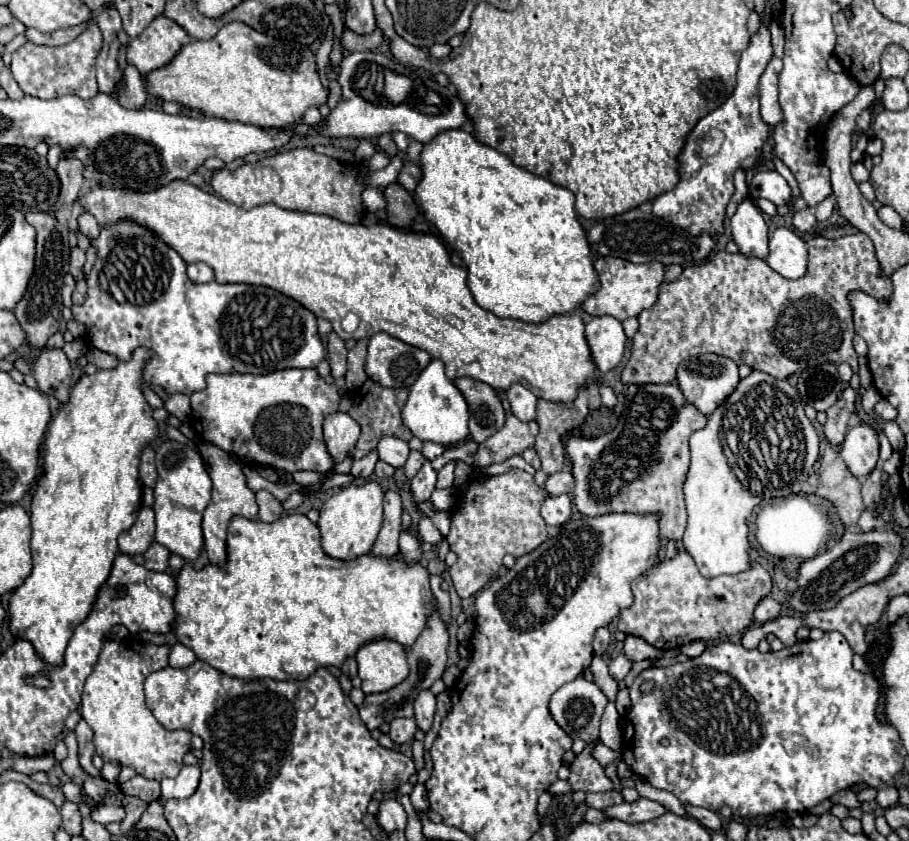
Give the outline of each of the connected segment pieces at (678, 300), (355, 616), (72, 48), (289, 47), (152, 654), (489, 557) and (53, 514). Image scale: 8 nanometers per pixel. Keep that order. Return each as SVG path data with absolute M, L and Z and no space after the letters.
M866 234L842 236L830 240L816 236L808 240L808 272L798 280L782 278L764 260L750 260L742 254L728 254L726 250L714 252L708 262L694 264L682 270L674 282L660 286L658 302L638 314L640 328L634 336L632 356L622 370L624 384L668 384L676 380L676 368L682 360L698 354L720 354L732 358L736 364L746 364L752 370L768 372L774 378L788 378L802 372L808 366L824 362L848 362L858 372L858 354L854 358L852 348L852 310L848 302L850 290L864 290L876 298L888 298L892 294L890 276L882 274L880 262L876 260L874 244Z
M288 514L282 516L280 520L272 524L264 524L260 520L246 520L246 518L234 518L228 528L228 560L224 566L214 566L208 564L202 570L194 570L190 564L184 564L180 574L176 576L176 586L178 594L174 598L174 608L176 608L176 622L174 622L174 636L178 642L184 646L192 648L198 660L208 662L216 670L234 676L234 678L272 678L272 680L304 680L312 672L316 672L320 666L330 668L330 666L342 666L346 658L352 658L360 646L374 642L374 640L394 640L400 642L406 650L412 648L416 638L422 634L426 628L428 616L434 612L434 594L430 590L430 572L426 566L420 562L402 562L400 554L392 558L382 558L374 554L364 554L354 560L336 560L330 558L322 546L320 546L320 528L308 520L304 514Z
M92 20L88 28L66 46L48 48L48 46L36 46L32 42L26 42L12 56L12 74L20 84L20 88L24 90L24 94L38 96L38 98L58 98L64 94L76 94L88 100L98 94L94 62L100 48L102 48L102 32L98 24Z
M242 22L226 24L212 40L196 40L186 44L170 64L146 76L146 86L150 96L156 100L162 98L178 102L206 116L236 120L242 124L256 124L260 128L288 128L300 122L310 106L320 108L322 104L326 104L330 94L330 90L320 82L316 70L316 54L312 48L306 48L298 42L290 44L278 38L270 38Z
M106 640L98 664L86 678L80 704L82 718L94 730L96 754L104 762L130 766L136 770L136 774L148 780L176 776L184 766L184 754L192 750L192 732L164 730L144 702L144 680L148 674L168 666L168 652L168 644L154 646L140 640L128 640L126 644Z
M518 468L466 484L452 510L450 534L446 536L450 550L458 556L458 562L450 568L450 576L460 598L478 594L502 568L506 554L520 558L548 538L546 524L540 516L544 500L544 488L534 482L532 474Z
M136 348L132 358L118 362L114 370L98 370L92 376L82 376L72 388L68 404L60 406L46 432L44 472L36 482L30 510L34 568L10 598L10 632L14 638L30 640L36 652L50 664L62 664L74 628L92 610L98 588L112 570L118 552L116 538L136 522L142 506L142 486L138 480L140 456L146 444L158 438L158 422L152 418L154 410L142 392L142 372L150 358L152 350Z

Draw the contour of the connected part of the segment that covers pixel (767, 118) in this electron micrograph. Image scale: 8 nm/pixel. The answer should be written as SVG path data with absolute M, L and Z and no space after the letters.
M772 58L760 78L760 114L768 126L776 126L782 120L782 108L778 104L778 76L780 76L780 58Z

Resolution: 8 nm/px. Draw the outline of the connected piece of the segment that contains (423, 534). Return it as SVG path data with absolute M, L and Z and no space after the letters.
M422 518L418 522L418 536L430 544L440 544L440 540L442 540L442 534L438 532L438 528L432 524L430 518Z

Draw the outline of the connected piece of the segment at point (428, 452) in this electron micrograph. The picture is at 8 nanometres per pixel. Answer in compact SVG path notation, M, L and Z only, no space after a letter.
M426 442L424 444L424 448L422 448L422 454L428 458L428 460L434 460L434 458L438 458L438 456L442 456L442 452L444 452L446 448L442 446L442 444L436 444L436 442Z

